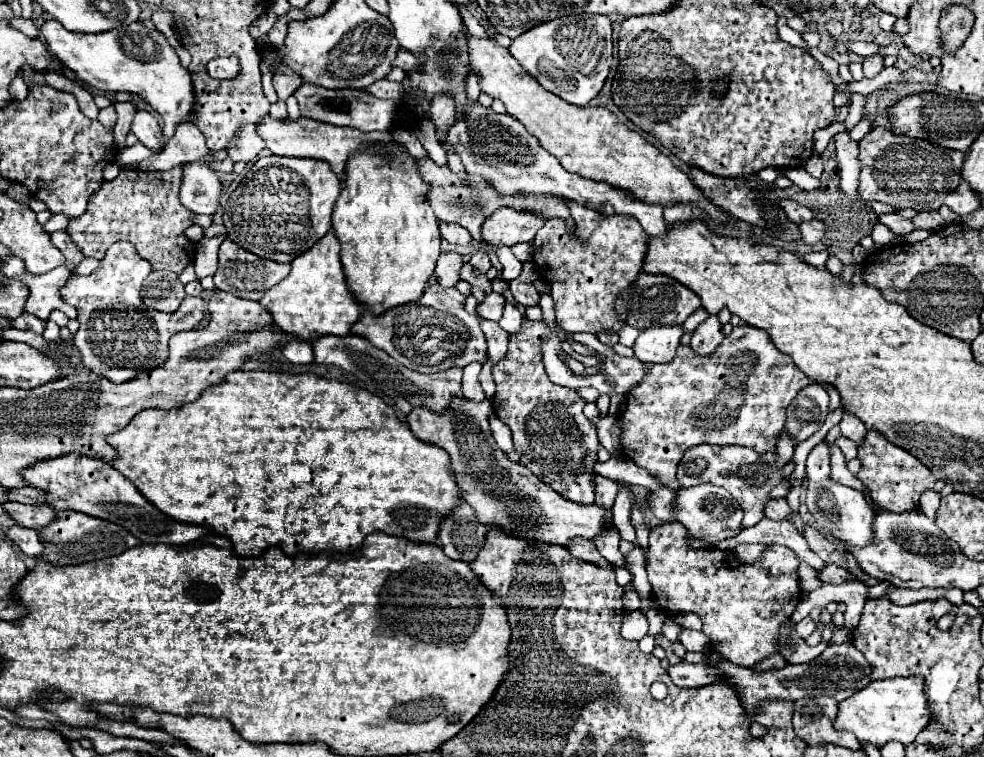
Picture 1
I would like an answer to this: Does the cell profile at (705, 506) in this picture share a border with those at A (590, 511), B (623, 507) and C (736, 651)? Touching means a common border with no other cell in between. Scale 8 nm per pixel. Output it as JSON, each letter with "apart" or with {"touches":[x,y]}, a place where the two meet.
{"A":"apart","B":"apart","C":{"touches":[684,526]}}

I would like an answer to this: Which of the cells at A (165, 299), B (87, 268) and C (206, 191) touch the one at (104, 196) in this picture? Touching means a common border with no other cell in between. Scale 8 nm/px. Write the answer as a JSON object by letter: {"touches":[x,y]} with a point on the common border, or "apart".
{"A":{"touches":[164,269]},"B":{"touches":[92,257]},"C":{"touches":[180,199]}}

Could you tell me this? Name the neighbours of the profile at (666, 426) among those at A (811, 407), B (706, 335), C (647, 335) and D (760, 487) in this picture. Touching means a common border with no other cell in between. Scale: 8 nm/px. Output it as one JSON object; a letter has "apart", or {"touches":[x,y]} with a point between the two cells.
{"A":{"touches":[790,402]},"B":{"touches":[704,354]},"C":{"touches":[664,362]},"D":{"touches":[715,445]}}

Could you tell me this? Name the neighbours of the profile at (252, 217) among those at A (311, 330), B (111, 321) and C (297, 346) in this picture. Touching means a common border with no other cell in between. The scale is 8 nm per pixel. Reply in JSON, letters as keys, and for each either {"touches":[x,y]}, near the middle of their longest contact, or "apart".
{"A":{"touches":[311,246]},"B":"apart","C":"apart"}

